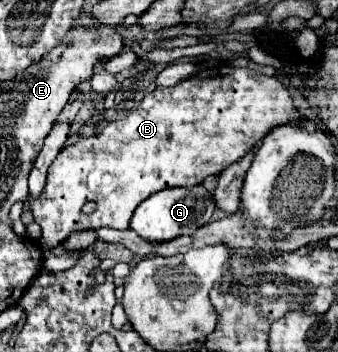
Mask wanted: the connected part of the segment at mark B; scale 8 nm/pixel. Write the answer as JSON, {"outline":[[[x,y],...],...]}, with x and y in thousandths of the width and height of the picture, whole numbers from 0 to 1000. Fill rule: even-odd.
{"outline":[[[651,179],[604,190],[515,247],[462,247],[414,287],[408,310],[320,349],[302,378],[249,389],[219,412],[195,412],[172,435],[172,452],[148,469],[124,554],[112,565],[89,565],[101,622],[124,645],[124,685],[148,707],[178,696],[219,656],[290,645],[379,651],[396,594],[444,554],[497,531],[592,526],[615,497],[651,497],[669,474],[757,423],[769,395],[811,361],[876,349],[888,349],[888,327],[846,247],[817,219],[787,219],[746,196]],[[254,571],[284,571],[284,599],[266,611],[243,599]]]}

